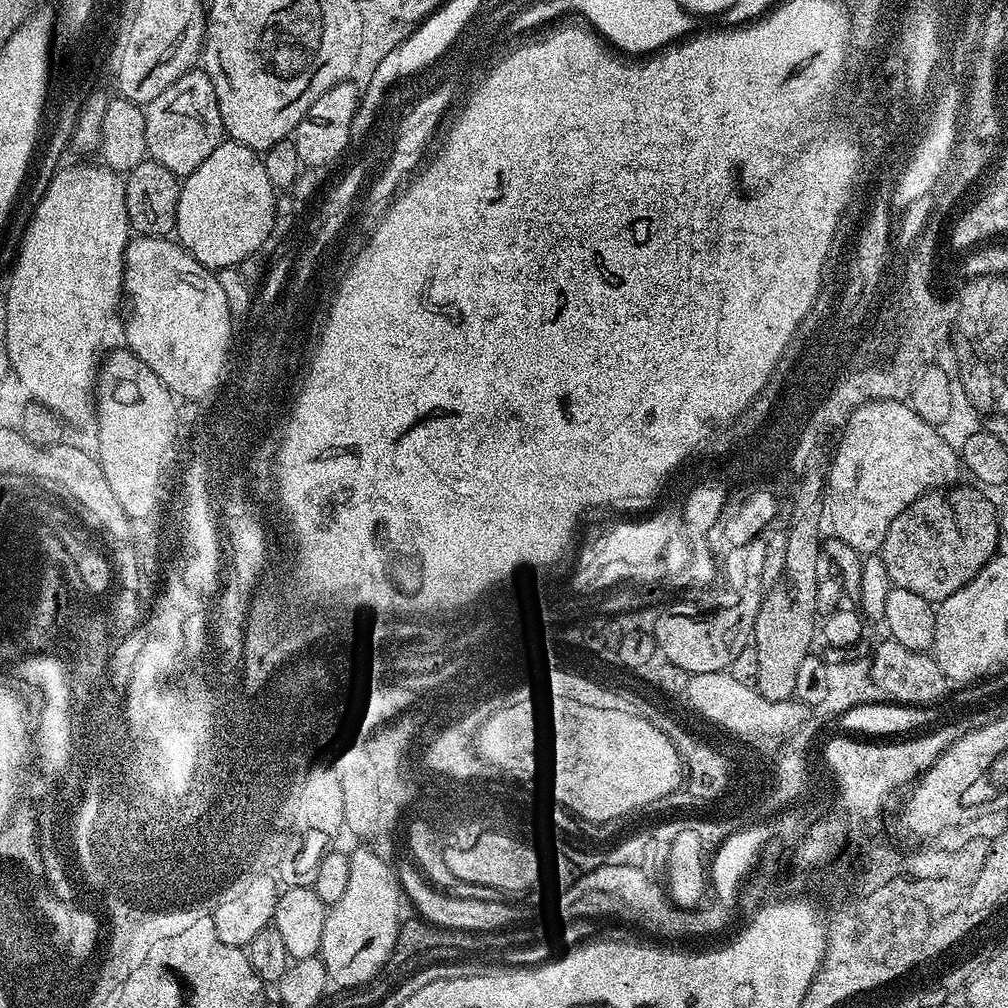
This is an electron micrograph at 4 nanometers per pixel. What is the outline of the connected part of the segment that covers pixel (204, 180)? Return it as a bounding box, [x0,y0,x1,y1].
[175,138,275,256]

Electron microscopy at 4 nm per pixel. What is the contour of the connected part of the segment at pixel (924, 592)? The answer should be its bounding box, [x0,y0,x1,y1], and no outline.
[878,485,1000,604]

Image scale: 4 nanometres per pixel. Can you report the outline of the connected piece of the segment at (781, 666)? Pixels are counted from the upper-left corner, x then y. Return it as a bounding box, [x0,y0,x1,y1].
[750,582,817,702]

